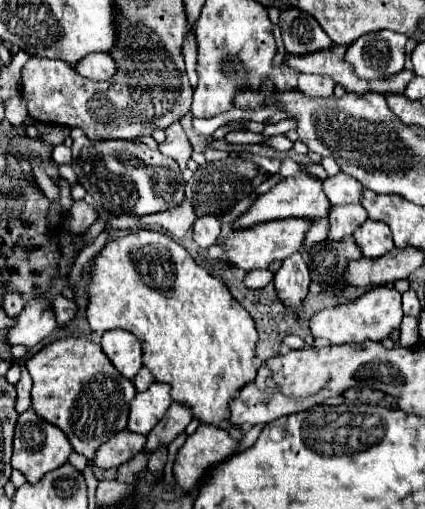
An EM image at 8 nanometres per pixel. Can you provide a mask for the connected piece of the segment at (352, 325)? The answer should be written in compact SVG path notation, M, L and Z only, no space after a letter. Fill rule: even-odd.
M374 287L374 289L366 291L360 299L356 299L348 305L340 305L340 307L332 307L332 309L324 309L324 311L316 313L310 321L310 329L312 329L314 337L326 339L332 345L364 343L366 339L382 341L390 335L392 329L400 327L402 315L404 313L402 313L402 303L400 303L400 293L396 289L388 289L388 287Z

